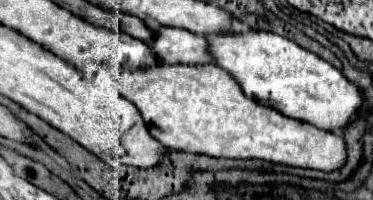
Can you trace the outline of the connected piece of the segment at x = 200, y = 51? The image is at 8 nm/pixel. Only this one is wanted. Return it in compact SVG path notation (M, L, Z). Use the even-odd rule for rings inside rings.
M158 27L158 39L148 43L158 51L164 63L180 63L180 65L206 65L214 63L210 55L210 43L202 35L194 35L190 31L174 29L174 27Z

